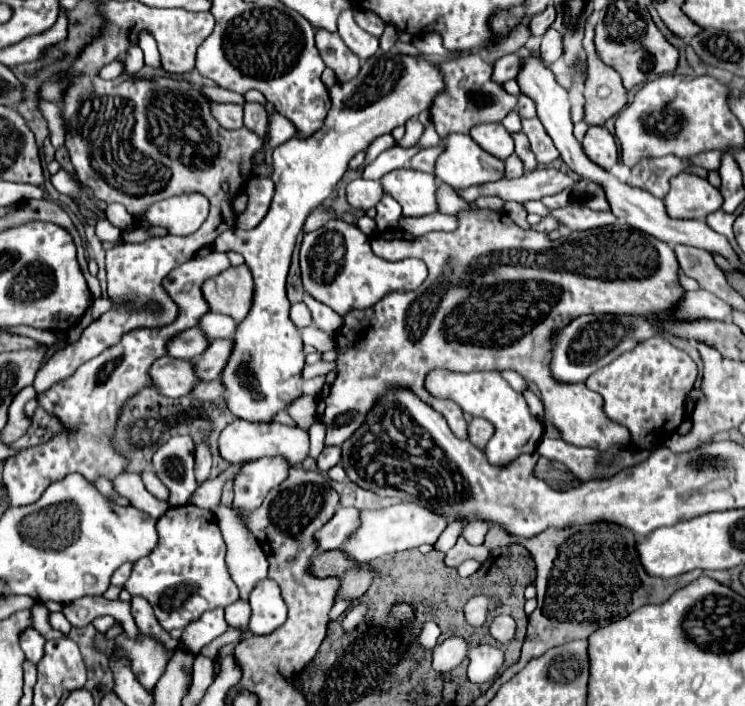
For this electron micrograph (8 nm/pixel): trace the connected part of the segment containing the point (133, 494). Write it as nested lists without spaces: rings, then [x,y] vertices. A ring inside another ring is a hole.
[[[125,471],[125,473],[117,475],[111,483],[113,483],[113,489],[115,489],[121,497],[127,497],[127,499],[133,503],[133,507],[145,511],[147,515],[151,515],[151,517],[155,517],[155,519],[159,519],[159,517],[169,509],[169,505],[167,505],[165,501],[159,501],[157,497],[153,497],[153,495],[145,489],[141,477],[135,475],[135,473]]]

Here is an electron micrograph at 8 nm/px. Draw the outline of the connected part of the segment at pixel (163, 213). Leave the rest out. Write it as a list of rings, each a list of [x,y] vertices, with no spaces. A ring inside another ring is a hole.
[[[189,193],[163,199],[153,203],[145,213],[147,221],[155,227],[167,229],[169,235],[191,235],[195,233],[209,213],[209,201],[203,195]]]

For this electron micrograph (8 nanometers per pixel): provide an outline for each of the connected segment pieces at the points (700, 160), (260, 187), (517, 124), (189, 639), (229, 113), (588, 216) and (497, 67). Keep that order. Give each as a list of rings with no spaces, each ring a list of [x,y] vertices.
[[[709,151],[709,153],[701,153],[699,157],[691,157],[689,159],[693,165],[699,165],[699,167],[705,167],[707,171],[717,171],[719,169],[719,163],[721,163],[721,153],[719,151]]]
[[[269,177],[249,179],[245,183],[249,200],[245,211],[239,214],[236,227],[249,230],[256,227],[269,211],[273,199],[273,181]]]
[[[517,111],[510,112],[502,121],[504,127],[509,133],[517,133],[521,131],[521,121]]]
[[[217,607],[213,611],[205,611],[197,621],[189,623],[183,629],[183,641],[191,647],[193,653],[199,653],[203,645],[225,633],[227,623],[223,617],[223,609]]]
[[[215,103],[211,107],[215,121],[223,129],[241,129],[243,127],[243,105],[235,103]]]
[[[559,207],[559,209],[551,209],[549,211],[551,217],[555,217],[559,221],[559,225],[565,225],[571,231],[585,231],[585,229],[593,229],[593,227],[605,227],[617,221],[617,217],[607,211],[593,211],[589,207]]]
[[[511,53],[511,55],[503,55],[493,63],[493,73],[491,73],[491,81],[495,83],[505,83],[509,79],[513,79],[517,75],[517,63],[521,61],[519,53]]]

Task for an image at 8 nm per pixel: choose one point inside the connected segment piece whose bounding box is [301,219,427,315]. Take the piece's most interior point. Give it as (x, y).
(337, 265)

